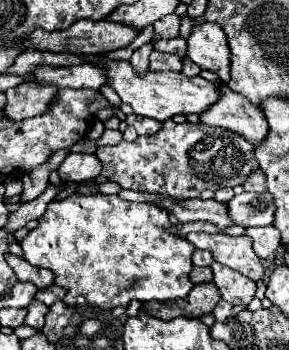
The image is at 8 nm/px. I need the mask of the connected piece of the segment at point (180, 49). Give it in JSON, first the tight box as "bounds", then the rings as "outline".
{"bounds":[153,38,187,58],"outline":[[[171,38],[171,40],[159,40],[153,44],[159,52],[165,52],[165,54],[177,54],[179,58],[185,58],[187,54],[187,42],[185,38]]]}

